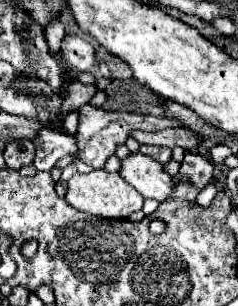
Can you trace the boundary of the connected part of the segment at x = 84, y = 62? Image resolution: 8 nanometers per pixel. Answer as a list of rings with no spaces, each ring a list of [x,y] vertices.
[[[68,37],[62,43],[62,57],[78,71],[88,71],[96,61],[94,47],[80,37]]]

